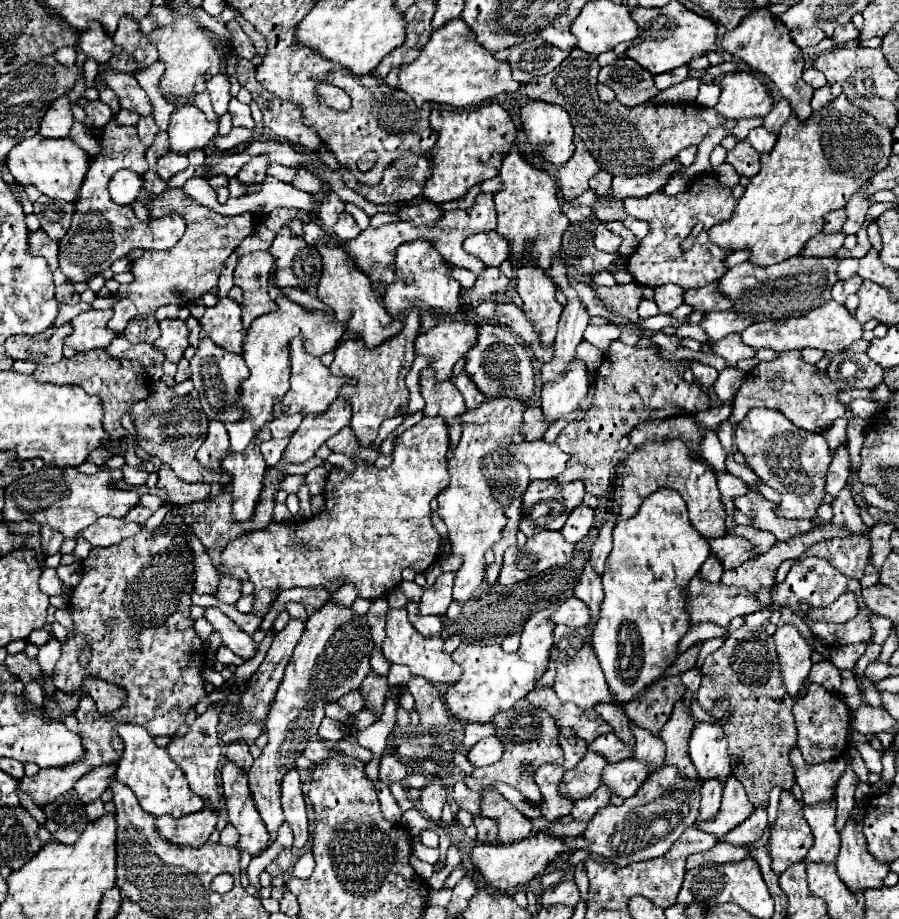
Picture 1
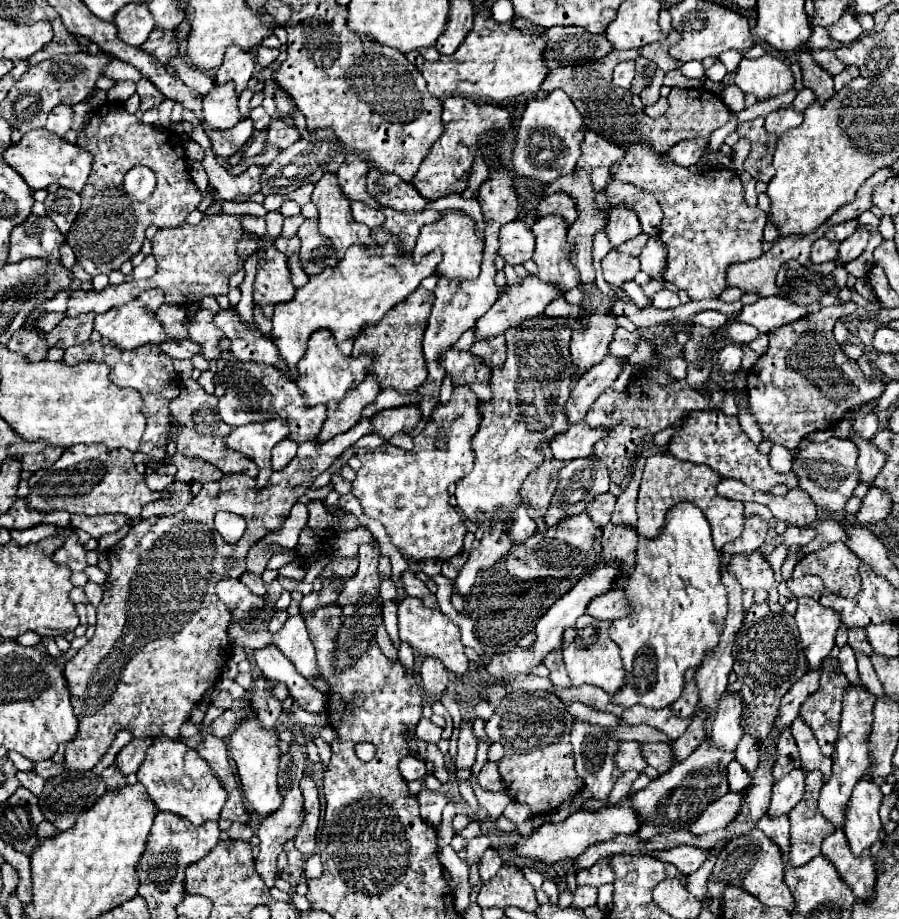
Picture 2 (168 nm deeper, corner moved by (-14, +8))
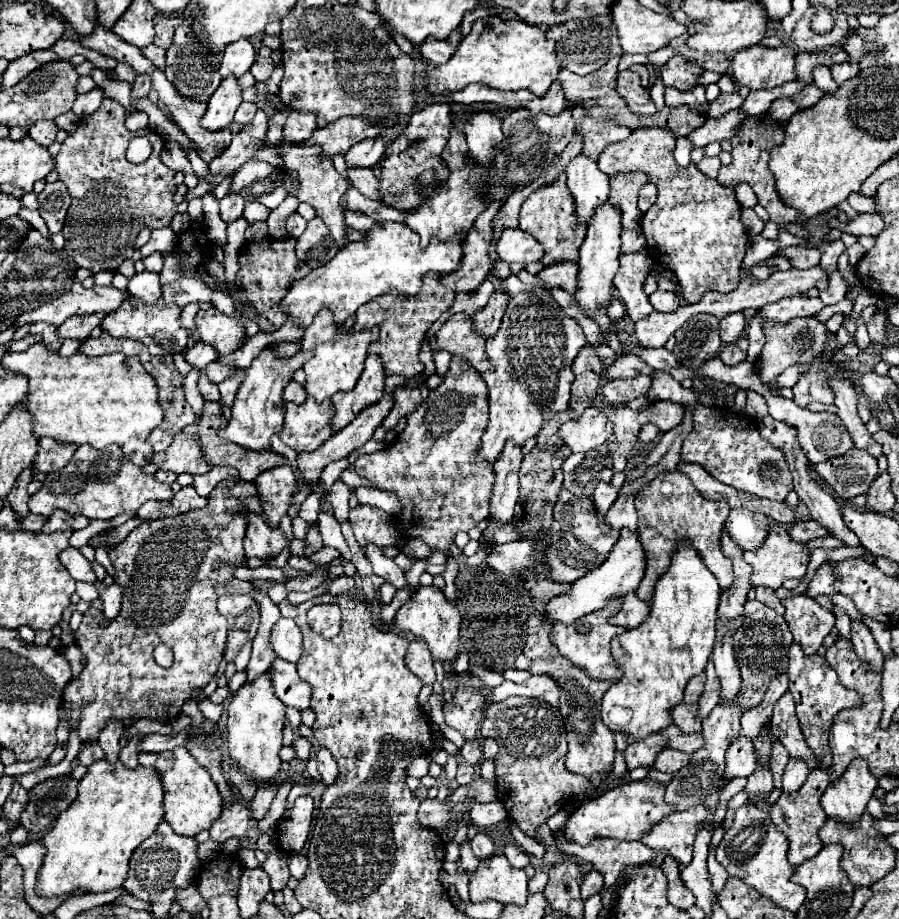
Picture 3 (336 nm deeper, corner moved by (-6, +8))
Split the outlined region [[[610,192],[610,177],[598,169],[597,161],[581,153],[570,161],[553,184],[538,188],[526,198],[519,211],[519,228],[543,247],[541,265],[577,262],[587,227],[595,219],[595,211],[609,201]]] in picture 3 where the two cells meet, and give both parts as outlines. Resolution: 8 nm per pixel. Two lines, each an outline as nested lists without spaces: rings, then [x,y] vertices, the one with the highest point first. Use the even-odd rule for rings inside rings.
[[[581,153],[566,166],[565,185],[572,195],[577,220],[589,227],[595,211],[609,201],[610,177],[598,169],[597,161]]]
[[[561,172],[553,184],[538,188],[526,198],[519,211],[519,228],[532,235],[543,247],[544,252],[539,263],[544,267],[577,262],[587,227],[577,220],[572,195],[569,195],[568,187],[565,185],[565,172]]]

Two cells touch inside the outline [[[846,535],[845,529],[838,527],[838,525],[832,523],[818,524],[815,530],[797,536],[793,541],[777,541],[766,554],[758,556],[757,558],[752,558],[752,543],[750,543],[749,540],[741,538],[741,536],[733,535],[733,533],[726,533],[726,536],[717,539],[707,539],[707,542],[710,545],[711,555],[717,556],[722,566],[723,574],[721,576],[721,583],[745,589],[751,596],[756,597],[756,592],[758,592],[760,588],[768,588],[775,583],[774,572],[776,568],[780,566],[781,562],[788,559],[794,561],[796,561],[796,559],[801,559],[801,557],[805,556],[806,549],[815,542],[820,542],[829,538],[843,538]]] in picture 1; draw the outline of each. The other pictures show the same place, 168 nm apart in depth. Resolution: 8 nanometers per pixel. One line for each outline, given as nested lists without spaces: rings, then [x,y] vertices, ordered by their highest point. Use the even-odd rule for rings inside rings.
[[[832,523],[818,524],[815,530],[811,530],[811,532],[797,536],[793,539],[793,541],[777,541],[776,544],[774,544],[774,546],[766,552],[766,554],[758,556],[757,558],[749,559],[747,562],[738,566],[738,568],[735,568],[735,570],[723,571],[721,583],[745,589],[751,596],[756,597],[756,592],[758,592],[760,588],[768,588],[775,583],[774,572],[776,571],[776,568],[780,566],[781,562],[788,559],[792,559],[794,561],[796,561],[796,559],[801,559],[801,557],[805,556],[806,549],[815,542],[820,542],[829,538],[843,538],[846,535],[845,529],[838,527],[838,525]]]
[[[726,533],[717,539],[707,539],[711,555],[717,556],[723,571],[735,570],[753,557],[753,545],[749,540]]]

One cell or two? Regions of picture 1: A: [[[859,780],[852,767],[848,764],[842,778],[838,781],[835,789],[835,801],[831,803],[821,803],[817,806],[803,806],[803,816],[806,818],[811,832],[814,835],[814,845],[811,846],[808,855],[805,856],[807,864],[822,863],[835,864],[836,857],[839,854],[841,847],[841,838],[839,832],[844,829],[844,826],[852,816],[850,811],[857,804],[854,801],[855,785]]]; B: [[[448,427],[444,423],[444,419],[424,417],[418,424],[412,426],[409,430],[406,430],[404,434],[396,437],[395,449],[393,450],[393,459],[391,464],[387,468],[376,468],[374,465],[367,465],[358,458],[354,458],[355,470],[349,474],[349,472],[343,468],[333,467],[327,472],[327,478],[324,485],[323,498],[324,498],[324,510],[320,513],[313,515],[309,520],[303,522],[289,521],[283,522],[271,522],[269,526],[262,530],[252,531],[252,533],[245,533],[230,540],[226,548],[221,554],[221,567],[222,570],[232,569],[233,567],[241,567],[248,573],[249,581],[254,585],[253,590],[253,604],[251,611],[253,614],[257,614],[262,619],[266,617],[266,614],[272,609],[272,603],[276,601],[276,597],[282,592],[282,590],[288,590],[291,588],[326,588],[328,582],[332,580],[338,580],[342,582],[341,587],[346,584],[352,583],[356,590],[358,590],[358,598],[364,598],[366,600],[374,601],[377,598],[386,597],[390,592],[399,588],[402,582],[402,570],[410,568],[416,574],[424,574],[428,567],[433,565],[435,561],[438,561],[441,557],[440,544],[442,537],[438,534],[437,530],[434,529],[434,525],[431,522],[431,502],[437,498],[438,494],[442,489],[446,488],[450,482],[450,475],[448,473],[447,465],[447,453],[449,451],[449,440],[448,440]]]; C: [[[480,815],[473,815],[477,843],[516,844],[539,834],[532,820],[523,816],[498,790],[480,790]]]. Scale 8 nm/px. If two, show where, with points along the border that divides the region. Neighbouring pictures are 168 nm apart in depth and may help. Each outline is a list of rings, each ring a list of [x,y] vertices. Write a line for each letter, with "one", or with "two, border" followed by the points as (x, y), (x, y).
A: two, border (835, 800), (833, 825), (838, 833)
B: one
C: two, border (480, 815), (489, 817), (495, 823), (497, 828), (496, 839), (498, 841)

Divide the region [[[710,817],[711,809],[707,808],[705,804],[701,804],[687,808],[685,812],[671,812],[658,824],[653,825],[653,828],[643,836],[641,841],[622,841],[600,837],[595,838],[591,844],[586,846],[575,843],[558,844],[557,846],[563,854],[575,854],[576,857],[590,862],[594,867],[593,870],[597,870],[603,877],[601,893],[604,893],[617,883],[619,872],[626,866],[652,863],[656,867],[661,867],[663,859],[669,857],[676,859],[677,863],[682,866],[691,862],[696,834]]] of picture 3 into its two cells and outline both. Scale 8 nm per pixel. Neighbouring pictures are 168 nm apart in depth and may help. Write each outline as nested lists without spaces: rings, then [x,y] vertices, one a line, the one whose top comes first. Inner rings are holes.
[[[705,804],[690,807],[685,812],[673,811],[653,825],[641,839],[642,844],[656,850],[652,865],[661,867],[663,859],[671,857],[680,865],[692,861],[696,834],[711,817],[711,809]]]
[[[595,838],[586,846],[575,843],[558,844],[563,854],[575,854],[590,862],[593,870],[603,877],[601,893],[609,891],[618,881],[621,869],[629,865],[652,863],[656,850],[648,848],[642,841],[622,841],[613,838]]]

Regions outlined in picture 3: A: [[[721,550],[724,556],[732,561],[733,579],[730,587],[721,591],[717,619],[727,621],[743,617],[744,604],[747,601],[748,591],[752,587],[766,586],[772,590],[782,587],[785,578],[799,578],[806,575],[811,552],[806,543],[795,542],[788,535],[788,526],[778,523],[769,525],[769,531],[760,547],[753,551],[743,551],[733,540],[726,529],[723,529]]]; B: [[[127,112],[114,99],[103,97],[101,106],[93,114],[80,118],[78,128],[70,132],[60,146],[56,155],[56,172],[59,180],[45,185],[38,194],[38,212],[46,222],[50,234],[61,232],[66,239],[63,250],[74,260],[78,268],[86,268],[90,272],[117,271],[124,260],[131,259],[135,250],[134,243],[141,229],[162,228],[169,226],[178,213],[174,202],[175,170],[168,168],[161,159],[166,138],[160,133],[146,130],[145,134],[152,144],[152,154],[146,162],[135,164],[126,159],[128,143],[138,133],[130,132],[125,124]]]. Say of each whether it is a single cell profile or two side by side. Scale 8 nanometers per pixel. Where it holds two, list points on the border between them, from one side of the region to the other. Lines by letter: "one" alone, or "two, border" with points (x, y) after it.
A: two, border (743, 551), (742, 557), (751, 567), (748, 579), (749, 583), (753, 586)
B: two, border (59, 180), (66, 186), (71, 198), (61, 231)

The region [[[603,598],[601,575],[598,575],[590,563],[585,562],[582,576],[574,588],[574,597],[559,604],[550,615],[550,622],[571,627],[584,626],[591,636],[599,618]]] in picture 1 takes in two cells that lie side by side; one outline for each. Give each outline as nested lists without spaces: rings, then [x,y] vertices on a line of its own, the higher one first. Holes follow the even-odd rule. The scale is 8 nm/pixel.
[[[585,562],[582,576],[579,577],[578,585],[575,585],[574,597],[588,606],[591,618],[589,624],[585,628],[591,636],[599,618],[604,591],[601,575],[598,575],[595,568],[588,562]]]
[[[570,597],[559,604],[555,612],[550,615],[550,622],[555,625],[571,627],[586,627],[589,624],[591,614],[588,606],[578,598]]]

